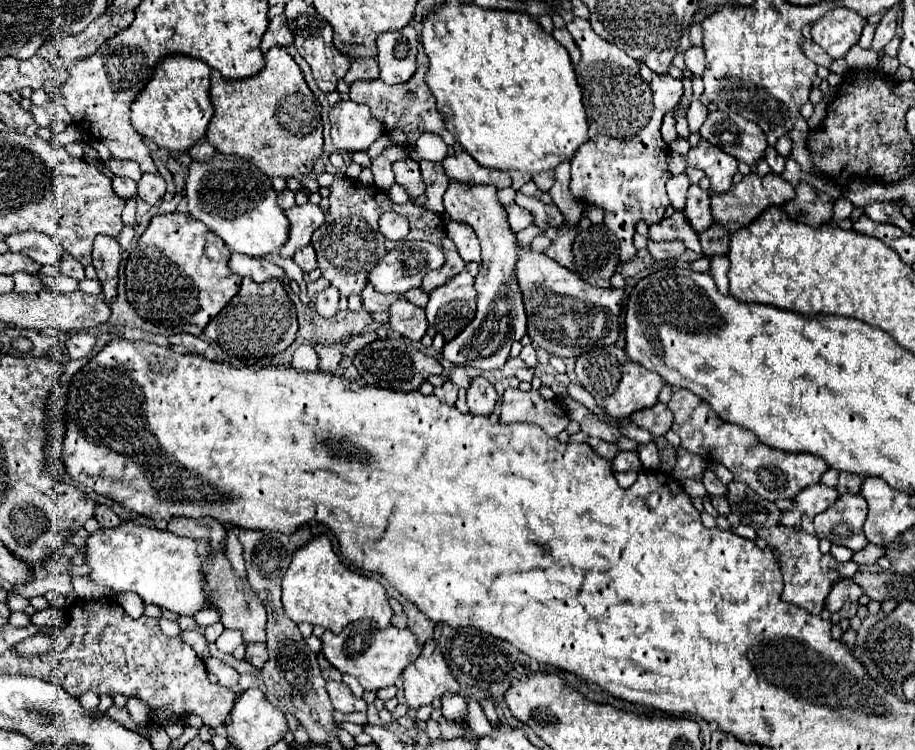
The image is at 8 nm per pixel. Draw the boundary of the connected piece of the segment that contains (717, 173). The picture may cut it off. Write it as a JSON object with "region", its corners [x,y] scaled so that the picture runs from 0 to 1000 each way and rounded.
{"region":[[[765,187],[763,195],[754,197],[750,213],[756,224],[765,224],[776,237],[776,253],[780,259],[791,259],[800,251],[800,237],[807,229],[807,216],[787,197]]]}

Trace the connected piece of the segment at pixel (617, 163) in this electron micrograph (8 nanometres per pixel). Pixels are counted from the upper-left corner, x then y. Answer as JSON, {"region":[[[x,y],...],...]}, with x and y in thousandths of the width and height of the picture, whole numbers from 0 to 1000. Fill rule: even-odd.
{"region":[[[612,11],[612,21],[619,29],[621,43],[630,53],[636,80],[630,88],[630,104],[636,117],[636,133],[643,152],[645,165],[645,187],[634,195],[630,208],[625,211],[625,243],[623,253],[625,259],[647,275],[656,275],[660,280],[660,301],[667,304],[675,320],[678,320],[678,349],[689,349],[695,341],[695,331],[691,325],[693,301],[697,293],[704,293],[708,301],[719,299],[719,293],[726,291],[726,280],[730,275],[730,259],[728,259],[728,240],[732,237],[730,227],[730,195],[726,192],[721,181],[721,165],[728,149],[732,149],[745,131],[748,117],[745,109],[734,101],[719,101],[713,96],[706,85],[691,80],[682,67],[675,61],[658,53],[647,37],[645,29],[638,24],[627,21],[627,16],[621,16]]]}

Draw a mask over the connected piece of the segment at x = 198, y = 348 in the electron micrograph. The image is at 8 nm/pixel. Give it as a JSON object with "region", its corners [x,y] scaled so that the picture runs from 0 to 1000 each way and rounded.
{"region":[[[190,445],[184,448],[184,456],[190,461],[199,461],[203,469],[212,469],[212,472],[223,472],[223,467],[227,464],[227,456],[210,445]]]}

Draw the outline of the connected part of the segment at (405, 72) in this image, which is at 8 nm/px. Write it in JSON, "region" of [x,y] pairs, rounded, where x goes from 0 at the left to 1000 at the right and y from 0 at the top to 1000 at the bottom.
{"region":[[[446,32],[435,43],[415,45],[411,56],[415,107],[422,112],[444,112],[455,96],[455,40]]]}

